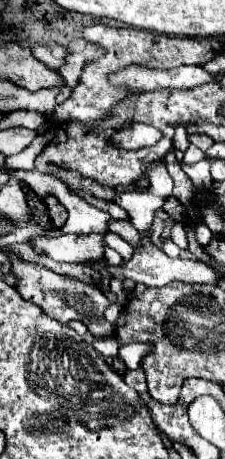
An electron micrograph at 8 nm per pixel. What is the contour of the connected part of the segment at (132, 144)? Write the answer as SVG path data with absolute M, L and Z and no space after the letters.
M136 124L128 130L120 130L114 136L110 136L110 144L120 144L122 148L137 150L144 146L152 146L160 138L162 138L162 132L158 132L156 128L146 124Z

